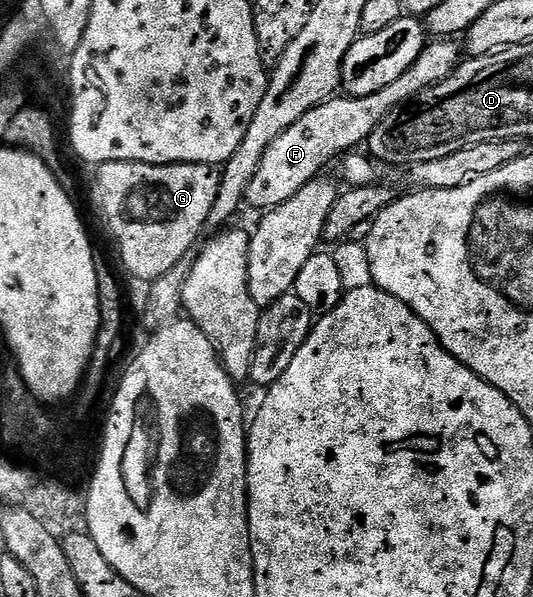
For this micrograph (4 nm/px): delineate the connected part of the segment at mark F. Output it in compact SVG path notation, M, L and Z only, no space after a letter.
M440 38L432 43L429 43L422 50L418 62L414 62L414 66L410 66L410 70L406 70L406 74L402 74L402 78L390 82L390 86L382 86L382 90L378 90L378 94L366 94L365 96L337 95L331 100L324 101L314 110L310 110L310 114L302 114L302 118L298 118L298 122L294 122L294 126L290 126L290 130L282 130L282 134L278 134L278 138L274 138L274 142L270 142L270 146L266 146L266 152L262 154L262 160L258 162L258 168L254 170L254 174L250 178L248 189L244 194L247 207L271 210L282 206L282 202L290 202L290 198L294 198L294 194L298 194L298 190L302 190L302 186L306 186L311 180L317 179L323 173L320 171L328 163L329 167L345 152L359 149L367 141L368 135L376 129L378 122L382 122L382 118L386 118L386 114L390 114L401 104L409 103L421 92L445 80L456 68L456 65L461 63L462 52L460 56L459 50L452 45L455 43L448 38Z

